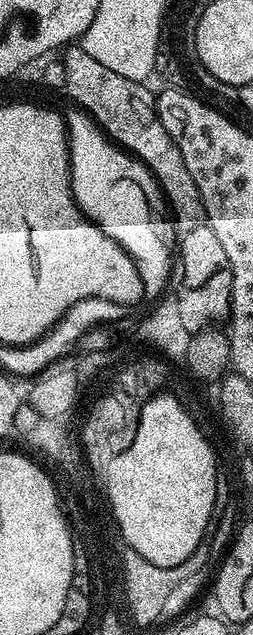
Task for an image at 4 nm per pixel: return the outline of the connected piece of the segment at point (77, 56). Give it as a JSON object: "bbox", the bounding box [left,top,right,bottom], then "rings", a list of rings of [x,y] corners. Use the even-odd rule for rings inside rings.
{"bbox":[62,43,205,231],"rings":[[[76,43],[63,50],[62,62],[65,69],[63,88],[112,141],[127,150],[152,173],[167,208],[172,208],[181,230],[187,231],[201,224],[205,220],[202,195],[198,195],[198,187],[182,159],[182,151],[178,151],[174,139],[170,139],[166,127],[162,127],[158,119],[156,97],[147,89],[149,86],[139,81],[122,79],[122,75],[98,63],[98,59],[86,55],[83,47]]]}

